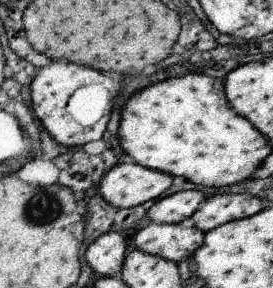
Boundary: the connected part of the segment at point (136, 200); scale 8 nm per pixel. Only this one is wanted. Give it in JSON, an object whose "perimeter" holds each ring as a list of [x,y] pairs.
{"perimeter":[[[135,162],[116,163],[100,181],[100,196],[116,208],[138,207],[170,188],[172,176]]]}

